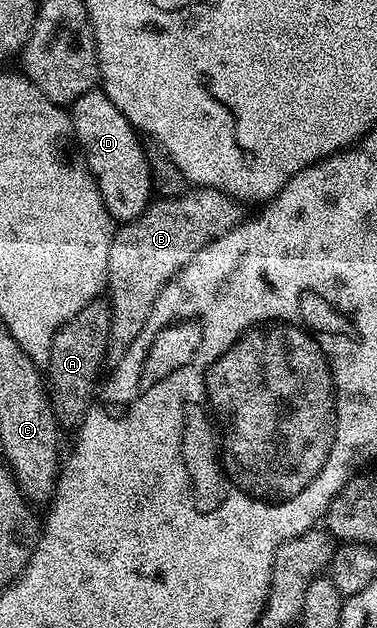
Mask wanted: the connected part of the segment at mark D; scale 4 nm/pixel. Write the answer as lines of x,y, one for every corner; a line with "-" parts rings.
102,90
82,94
82,98
70,106
70,115
74,140
76,136
84,151
83,163
96,179
102,202
106,202
106,210
112,215
113,221
138,218
152,203
154,189
144,145
136,129

